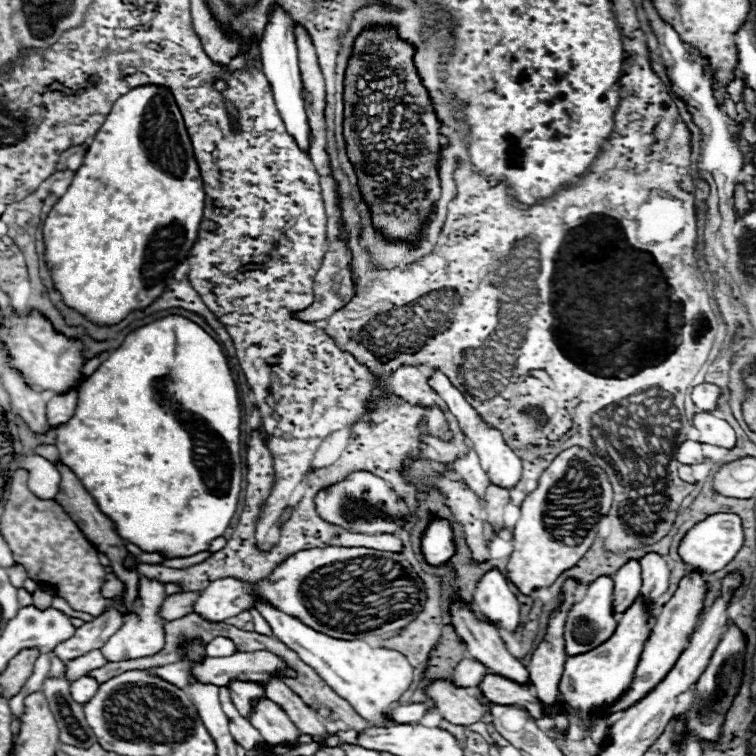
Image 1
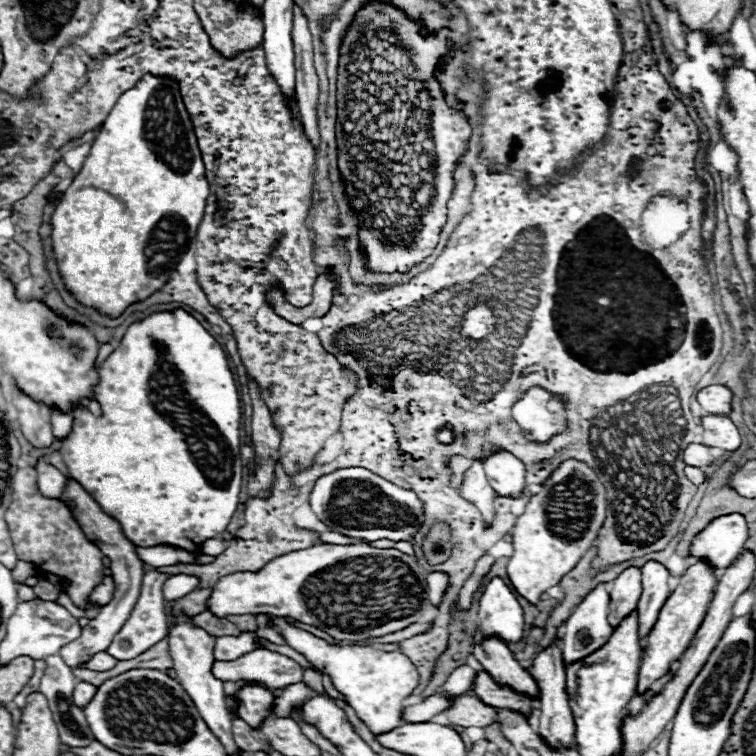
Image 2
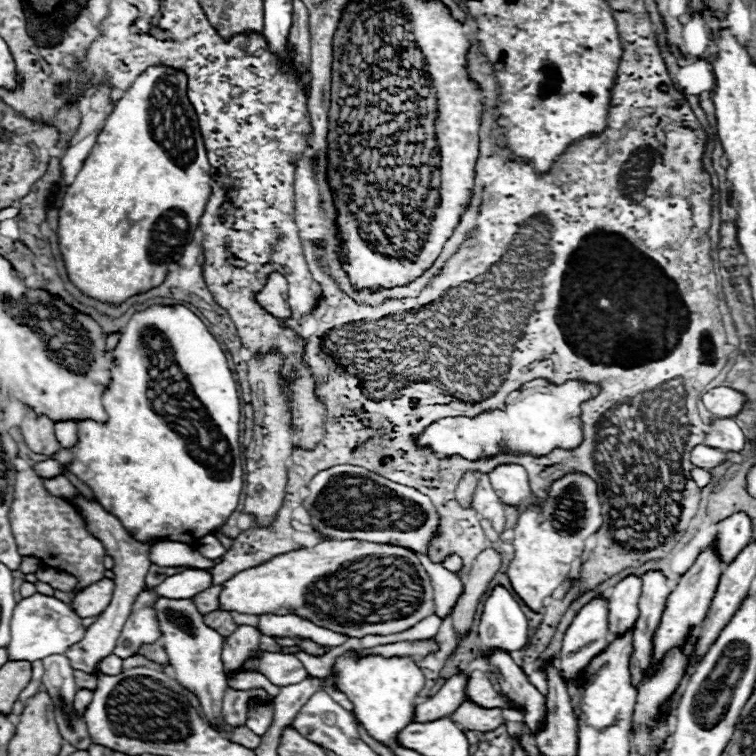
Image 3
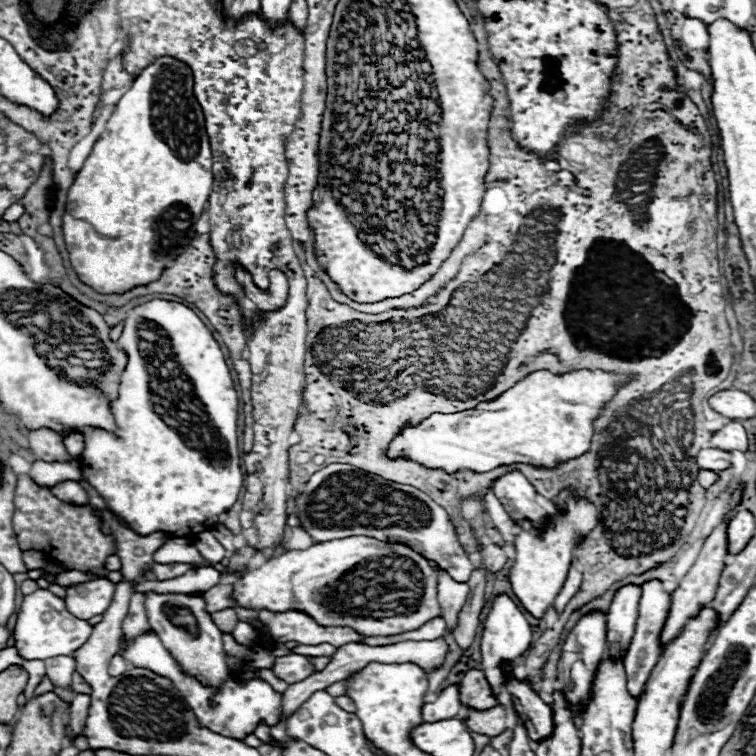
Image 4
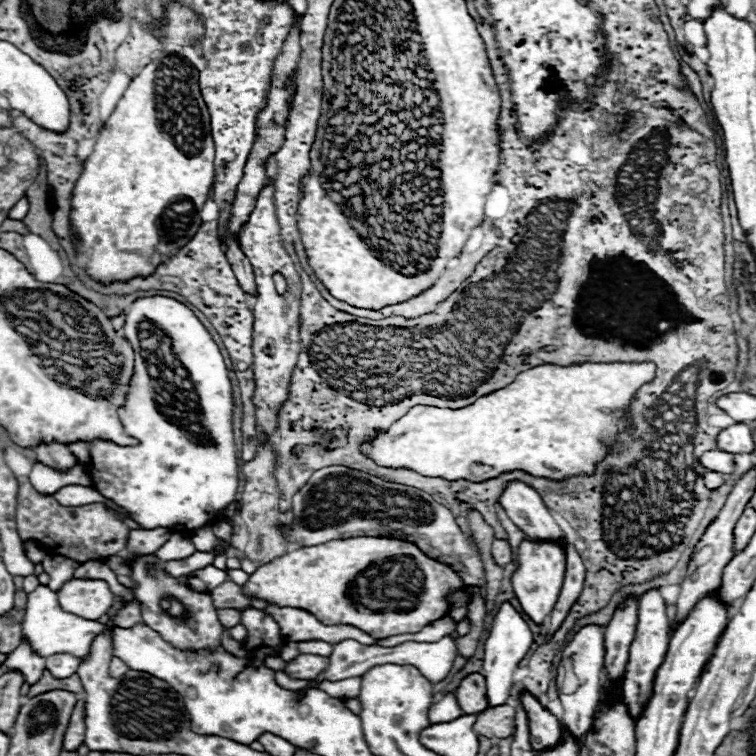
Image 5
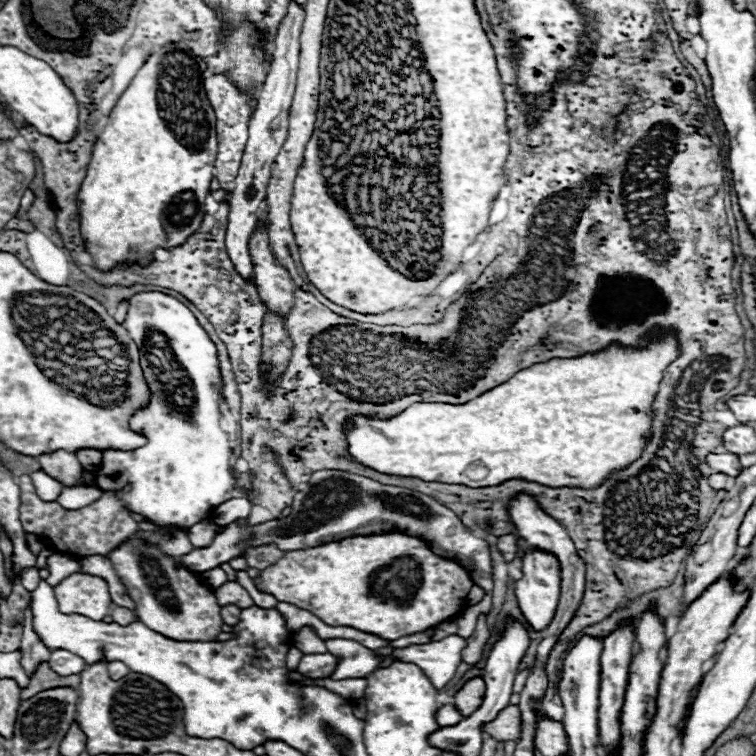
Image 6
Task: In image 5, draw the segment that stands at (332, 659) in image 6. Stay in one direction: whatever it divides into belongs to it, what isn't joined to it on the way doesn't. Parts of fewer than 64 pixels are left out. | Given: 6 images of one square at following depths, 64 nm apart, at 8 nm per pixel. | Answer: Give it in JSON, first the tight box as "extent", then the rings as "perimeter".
{"extent":[286,654,330,680],"perimeter":[[[300,654],[296,660],[286,664],[286,674],[290,678],[302,678],[302,680],[310,680],[314,676],[318,676],[318,672],[322,672],[322,668],[326,668],[326,664],[330,664],[330,658],[326,656],[314,656],[314,654]]]}

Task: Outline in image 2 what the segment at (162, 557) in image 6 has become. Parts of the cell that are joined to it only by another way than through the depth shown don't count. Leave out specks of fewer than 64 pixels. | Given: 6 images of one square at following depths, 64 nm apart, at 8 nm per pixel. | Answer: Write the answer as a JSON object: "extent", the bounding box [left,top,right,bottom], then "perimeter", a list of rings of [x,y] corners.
{"extent":[164,608,236,754],"perimeter":[[[164,608],[166,620],[168,620],[168,646],[170,646],[170,658],[174,662],[174,670],[178,670],[178,682],[182,688],[188,692],[188,696],[194,700],[202,720],[206,720],[208,728],[222,740],[224,748],[228,754],[236,752],[236,744],[232,740],[232,720],[230,714],[226,712],[224,706],[224,682],[214,678],[210,668],[214,666],[214,646],[216,646],[216,636],[210,636],[206,630],[196,628],[192,624],[192,616],[174,616],[172,608]]]}

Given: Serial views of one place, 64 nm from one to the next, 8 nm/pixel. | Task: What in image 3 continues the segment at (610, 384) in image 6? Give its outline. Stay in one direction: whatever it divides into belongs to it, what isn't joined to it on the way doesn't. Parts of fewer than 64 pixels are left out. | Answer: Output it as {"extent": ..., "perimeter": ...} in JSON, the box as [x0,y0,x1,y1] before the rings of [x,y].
{"extent":[416,380,600,460],"perimeter":[[[532,380],[530,384],[524,384],[524,388],[514,390],[506,398],[506,408],[504,410],[490,410],[482,412],[476,418],[468,416],[458,416],[458,418],[440,418],[434,420],[430,426],[424,428],[420,436],[416,436],[418,446],[426,446],[432,452],[436,452],[440,458],[450,458],[450,456],[462,456],[466,460],[478,460],[478,458],[494,458],[500,452],[518,452],[518,454],[530,454],[530,456],[548,456],[554,448],[564,448],[564,450],[574,450],[578,444],[584,440],[584,430],[582,430],[582,402],[590,400],[590,396],[598,396],[600,386],[598,384],[586,384],[580,380],[566,380],[566,384],[550,384],[548,380]]]}

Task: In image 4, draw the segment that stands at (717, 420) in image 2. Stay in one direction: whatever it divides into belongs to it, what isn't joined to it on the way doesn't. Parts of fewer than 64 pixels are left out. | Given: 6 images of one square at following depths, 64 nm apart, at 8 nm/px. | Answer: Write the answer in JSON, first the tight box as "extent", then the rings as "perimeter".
{"extent":[712,420,748,452],"perimeter":[[[732,420],[730,424],[726,424],[718,432],[714,432],[712,446],[714,448],[722,448],[722,450],[728,450],[728,452],[734,452],[734,450],[746,452],[748,450],[748,434],[746,434],[746,428],[740,422]]]}

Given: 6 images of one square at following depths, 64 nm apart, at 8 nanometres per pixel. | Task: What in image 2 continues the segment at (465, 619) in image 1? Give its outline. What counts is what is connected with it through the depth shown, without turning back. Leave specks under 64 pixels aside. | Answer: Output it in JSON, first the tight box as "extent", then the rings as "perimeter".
{"extent":[474,638,538,698],"perimeter":[[[488,638],[480,646],[474,646],[474,656],[484,666],[498,684],[506,684],[508,688],[514,688],[514,692],[526,692],[530,698],[538,698],[538,684],[534,678],[518,664],[510,648],[498,640]]]}

